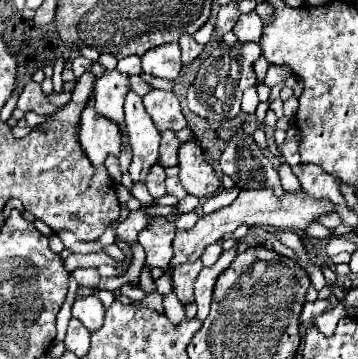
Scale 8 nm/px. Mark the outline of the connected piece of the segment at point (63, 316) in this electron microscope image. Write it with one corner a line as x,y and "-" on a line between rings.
71,276
69,281
69,286
68,286
68,294
56,318
57,334
55,339
57,341
64,341
69,320
72,318
71,308
75,300
75,294
77,289
78,289
78,283

